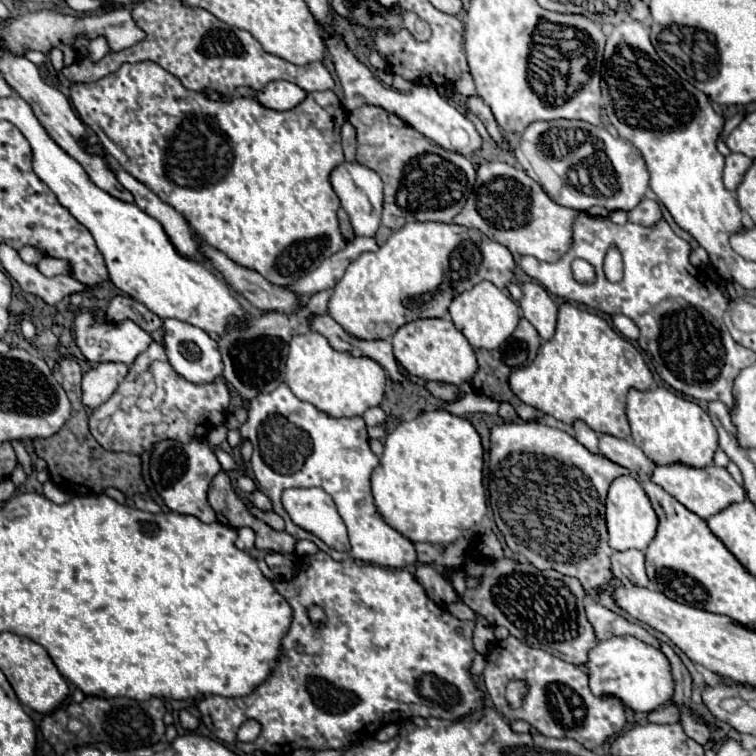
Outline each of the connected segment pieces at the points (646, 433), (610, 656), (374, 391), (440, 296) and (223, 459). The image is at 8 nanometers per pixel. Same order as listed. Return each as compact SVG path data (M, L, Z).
M659 387L657 391L635 391L631 389L627 395L627 419L633 433L633 443L643 449L643 453L655 465L669 465L669 463L685 463L687 467L707 467L713 463L713 455L717 447L717 431L709 419L709 415L689 399L681 399L675 393Z
M631 635L599 641L589 651L585 667L589 669L589 689L593 695L617 697L625 707L637 713L651 713L673 697L673 677L667 657L659 649Z
M303 333L291 339L285 383L291 391L307 403L313 403L319 411L333 415L335 419L363 415L367 409L377 407L385 395L385 371L369 357L353 357L329 347L327 339L319 333Z
M407 223L395 231L377 251L355 259L329 299L329 315L357 339L389 339L399 327L417 319L441 319L449 313L449 303L481 281L491 281L505 289L513 279L513 257L507 247L491 241L477 229L453 223Z
M213 447L213 451L215 451L215 455L217 455L217 459L219 459L221 467L223 467L223 471L231 471L231 469L237 469L237 463L233 461L233 457L231 457L229 453L225 453L221 447Z

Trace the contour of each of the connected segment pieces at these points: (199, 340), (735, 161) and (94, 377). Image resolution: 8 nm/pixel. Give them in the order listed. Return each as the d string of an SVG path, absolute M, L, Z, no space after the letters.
M165 319L165 337L163 337L163 345L167 351L167 359L171 363L171 367L185 377L191 383L203 385L203 383L213 383L221 371L223 371L223 363L221 363L221 355L217 351L217 343L215 339L211 339L209 333L201 331L199 327L193 327L189 323L183 323L179 319Z
M731 153L727 159L725 159L725 171L723 171L723 181L725 181L725 187L729 191L735 191L737 185L741 183L743 175L747 173L747 169L751 167L753 159L741 155L741 153Z
M99 363L93 367L83 375L83 403L87 407L97 407L107 401L127 371L129 367L125 363Z

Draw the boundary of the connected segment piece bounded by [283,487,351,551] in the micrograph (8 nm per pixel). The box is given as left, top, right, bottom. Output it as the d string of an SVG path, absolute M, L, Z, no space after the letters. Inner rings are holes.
M287 489L283 493L283 507L295 525L314 534L329 547L350 550L343 519L333 499L323 489Z

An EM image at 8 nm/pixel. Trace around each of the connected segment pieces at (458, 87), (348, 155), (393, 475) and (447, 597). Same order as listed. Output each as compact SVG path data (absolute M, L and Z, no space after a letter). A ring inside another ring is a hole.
M465 73L461 76L461 79L454 83L454 90L459 91L461 95L473 95L475 94L475 85L470 73Z
M349 121L343 125L341 135L343 135L345 159L347 159L347 161L353 161L353 159L355 159L355 147L357 147L357 143L355 143L355 129L353 129L353 125L351 125Z
M429 411L413 421L399 423L385 437L385 451L377 469L371 475L371 491L377 513L393 527L401 531L405 539L413 543L449 545L459 537L471 539L481 529L481 521L487 514L487 496L483 486L483 447L475 427L447 411Z
M419 565L417 571L415 571L415 577L417 581L421 581L421 585L425 587L427 595L441 605L441 601L445 605L451 605L451 603L459 603L459 595L455 593L455 589L451 587L451 581L445 577L445 575L439 575L433 567L429 565Z

